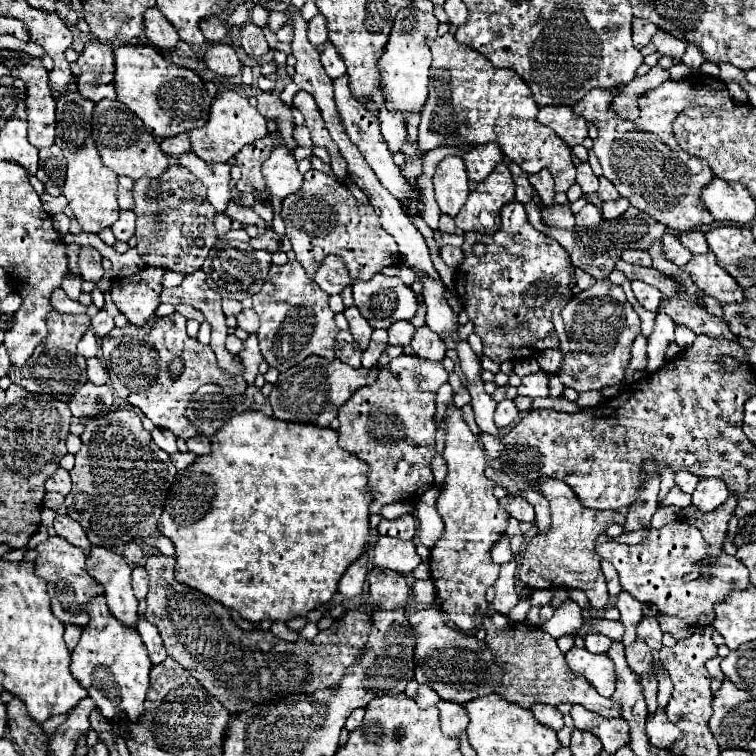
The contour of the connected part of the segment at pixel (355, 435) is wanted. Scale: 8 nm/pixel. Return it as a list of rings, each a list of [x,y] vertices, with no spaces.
[[[400,355],[384,365],[372,385],[358,389],[338,409],[338,445],[368,465],[366,493],[372,495],[370,513],[394,501],[416,503],[434,485],[430,461],[434,457],[436,391],[448,381],[442,363],[414,355]]]

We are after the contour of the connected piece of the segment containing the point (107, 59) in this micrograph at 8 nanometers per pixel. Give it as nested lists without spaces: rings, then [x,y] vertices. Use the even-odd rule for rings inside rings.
[[[90,39],[78,57],[80,75],[76,79],[78,93],[98,103],[100,99],[116,99],[114,89],[114,49],[98,39]]]

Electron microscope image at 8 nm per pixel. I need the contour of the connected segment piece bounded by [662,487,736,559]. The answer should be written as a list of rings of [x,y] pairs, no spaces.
[[[674,487],[674,491],[662,501],[662,507],[670,505],[670,503],[680,507],[684,521],[688,521],[690,525],[700,529],[708,547],[712,547],[710,559],[716,559],[716,555],[722,551],[722,543],[728,533],[728,521],[736,509],[736,497],[730,495],[728,501],[724,505],[720,505],[720,509],[716,513],[700,513],[700,511],[694,511],[692,505],[688,503],[688,497],[682,497],[682,491],[678,487]]]

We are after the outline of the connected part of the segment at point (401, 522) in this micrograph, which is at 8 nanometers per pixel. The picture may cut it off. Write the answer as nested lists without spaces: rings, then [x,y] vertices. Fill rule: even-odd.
[[[402,515],[398,519],[382,519],[378,525],[378,533],[386,537],[396,537],[396,539],[414,539],[416,533],[416,523],[412,515]]]

